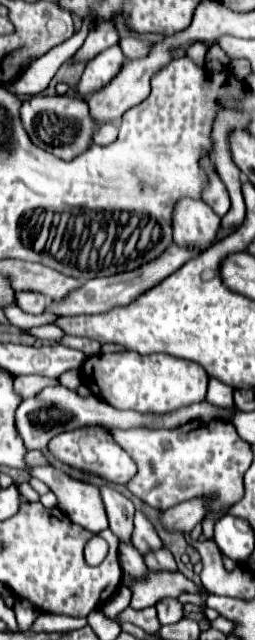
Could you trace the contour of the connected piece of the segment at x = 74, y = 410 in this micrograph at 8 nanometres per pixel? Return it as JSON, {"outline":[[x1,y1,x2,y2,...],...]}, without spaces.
{"outline":[[60,385,60,387,48,387,48,389,42,391,42,395,26,399,18,405,18,409,16,409,16,431,24,439,26,449,42,451,48,445,48,439,52,439,52,435,58,435,60,431,72,431,72,429,84,427,84,425,106,425,106,427,114,427,114,429,132,429,132,427,174,429,174,427,180,427,180,425,184,425,188,421,194,421,194,419,230,421,236,413,238,413,238,407,224,409,224,407,210,405,208,401,188,405,188,407,182,407,182,409,172,411,172,413,160,413,160,415,150,415,150,413,142,415,138,411,116,411,114,407,104,403,102,399,96,399,94,395,80,397,76,391,64,389]]}

